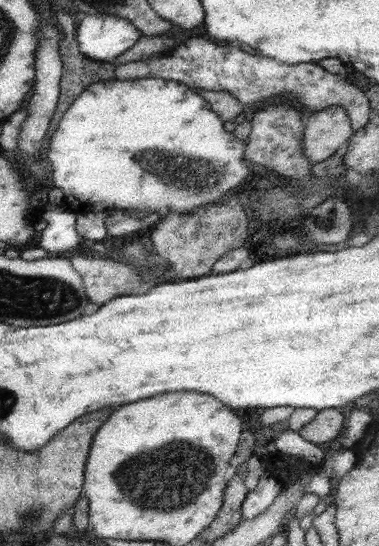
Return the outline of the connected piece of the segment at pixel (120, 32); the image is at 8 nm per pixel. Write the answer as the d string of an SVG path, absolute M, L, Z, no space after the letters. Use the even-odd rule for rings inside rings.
M88 16L78 26L80 52L100 62L114 62L143 35L128 20L118 16Z

